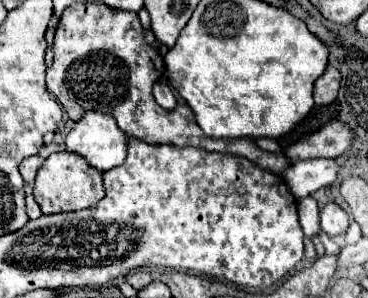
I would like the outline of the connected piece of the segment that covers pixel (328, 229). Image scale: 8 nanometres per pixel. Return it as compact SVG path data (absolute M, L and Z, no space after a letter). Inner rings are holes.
M329 202L323 210L321 210L321 230L327 236L339 236L347 230L349 226L349 216L345 214L345 210L341 206L337 206L335 202Z

